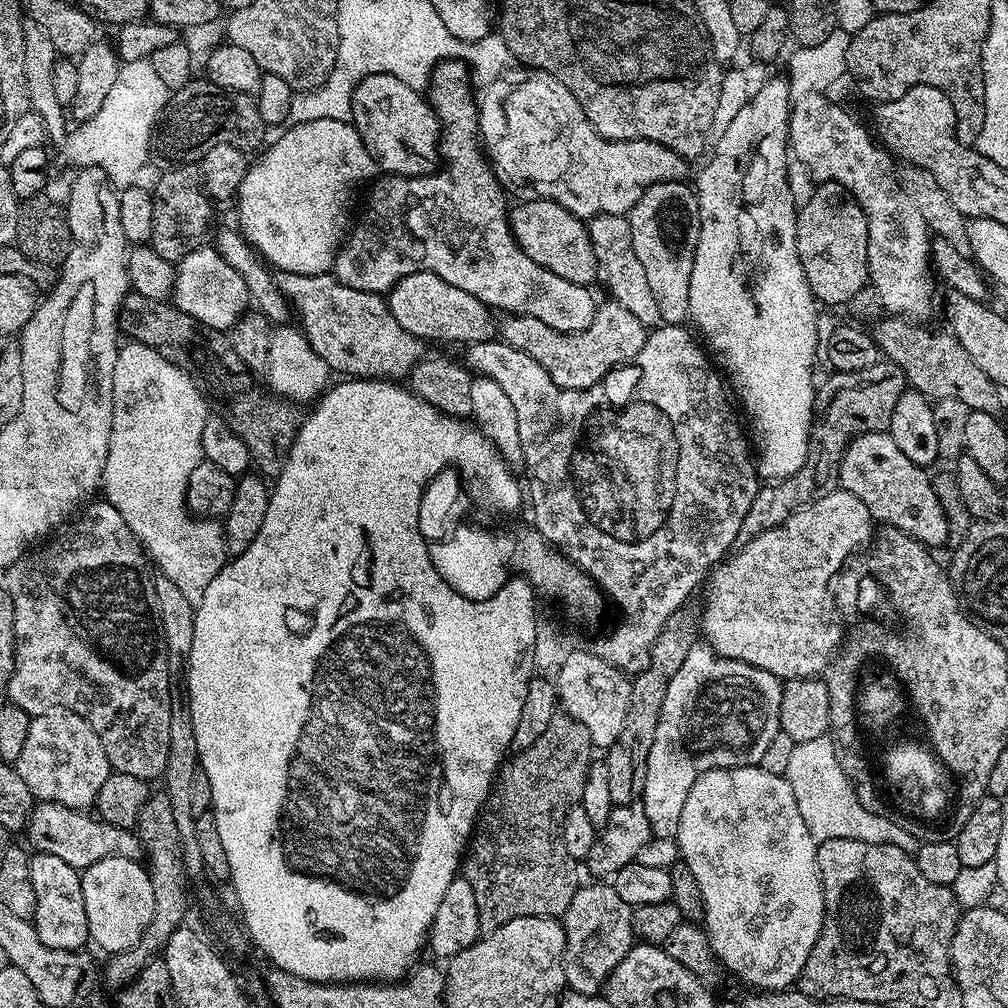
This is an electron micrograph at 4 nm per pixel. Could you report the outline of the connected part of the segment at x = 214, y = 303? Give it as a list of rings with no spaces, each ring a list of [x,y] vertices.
[[[205,246],[186,254],[175,265],[176,284],[172,288],[171,299],[178,310],[190,314],[196,323],[205,328],[231,330],[240,317],[250,308],[250,297],[246,282],[242,282],[242,274],[222,258],[215,247]]]

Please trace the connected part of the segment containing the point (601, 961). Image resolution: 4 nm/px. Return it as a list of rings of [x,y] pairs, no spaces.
[[[608,882],[585,883],[574,894],[574,902],[564,911],[562,923],[564,926],[564,937],[566,946],[564,947],[564,979],[567,987],[578,994],[587,996],[597,995],[603,989],[614,966],[626,958],[626,954],[634,947],[634,937],[632,935],[632,908],[618,898],[615,887]]]

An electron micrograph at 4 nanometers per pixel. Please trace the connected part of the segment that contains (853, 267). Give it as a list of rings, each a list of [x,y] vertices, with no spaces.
[[[832,180],[817,183],[813,187],[810,202],[799,205],[796,213],[796,245],[802,270],[806,274],[806,282],[821,305],[847,306],[854,294],[858,294],[858,290],[862,290],[869,283],[866,214],[860,209],[860,204],[852,193],[840,184],[835,184]]]

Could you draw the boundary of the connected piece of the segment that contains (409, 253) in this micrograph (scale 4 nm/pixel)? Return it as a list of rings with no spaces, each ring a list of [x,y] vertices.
[[[453,58],[436,65],[428,80],[426,99],[442,125],[440,154],[443,167],[431,176],[385,175],[380,178],[384,180],[377,179],[371,185],[368,209],[360,225],[351,229],[336,256],[334,275],[354,290],[387,294],[402,278],[429,272],[438,274],[438,278],[450,282],[450,286],[458,286],[458,290],[466,290],[466,294],[474,294],[474,298],[487,304],[489,309],[501,308],[504,314],[538,318],[538,322],[546,322],[546,326],[554,326],[554,330],[563,332],[586,330],[586,326],[594,322],[598,307],[598,300],[592,297],[593,289],[566,282],[566,278],[558,278],[558,274],[546,270],[546,266],[538,266],[534,258],[517,246],[512,236],[510,203],[504,197],[505,185],[496,175],[482,147],[480,110],[477,97],[472,97],[472,84],[473,73],[464,61]]]

